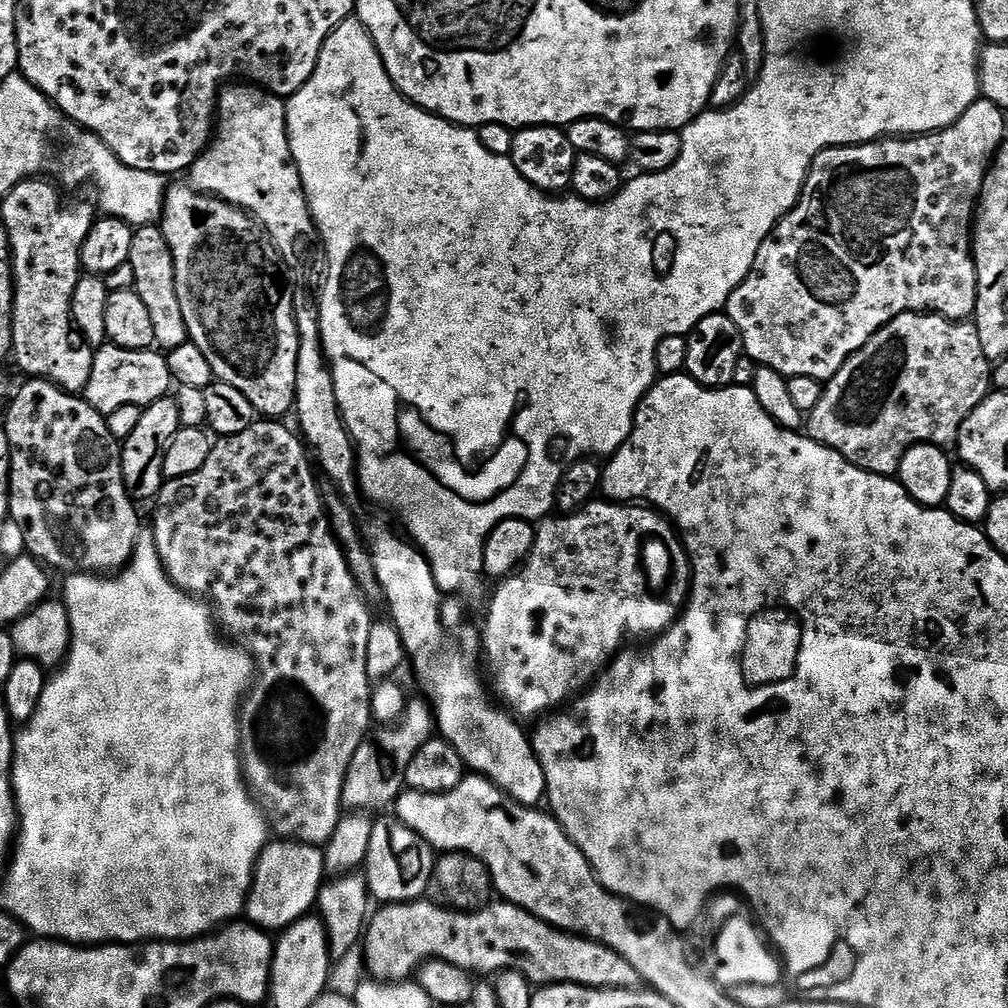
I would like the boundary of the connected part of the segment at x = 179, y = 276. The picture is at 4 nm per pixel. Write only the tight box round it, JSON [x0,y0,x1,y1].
[162,184,300,418]

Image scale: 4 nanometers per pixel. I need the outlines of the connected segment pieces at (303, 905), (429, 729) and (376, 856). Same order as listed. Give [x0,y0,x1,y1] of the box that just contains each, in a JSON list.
[[246,842,326,930],[343,699,436,814],[366,818,438,905]]

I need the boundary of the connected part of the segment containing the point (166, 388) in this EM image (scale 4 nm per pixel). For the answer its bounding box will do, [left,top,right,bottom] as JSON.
[82,342,174,418]

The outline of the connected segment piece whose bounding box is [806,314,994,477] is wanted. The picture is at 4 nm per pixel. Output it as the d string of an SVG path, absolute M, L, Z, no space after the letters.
M935 314L921 315L919 320L920 336L908 336L905 340L900 340L897 344L892 344L889 348L882 349L876 356L876 365L865 376L858 377L849 386L848 392L842 393L841 396L825 394L816 409L812 411L806 420L807 435L811 436L813 440L818 441L820 444L825 444L827 448L834 450L838 454L842 454L842 458L846 458L854 466L858 466L862 470L873 472L879 476L895 477L900 471L902 458L916 444L937 444L942 449L947 449L949 447L948 444L955 445L960 439L960 431L966 422L966 418L970 418L972 411L990 395L990 389L994 384L993 365L986 358L986 354L982 350L982 342L971 323L948 320L945 316Z

